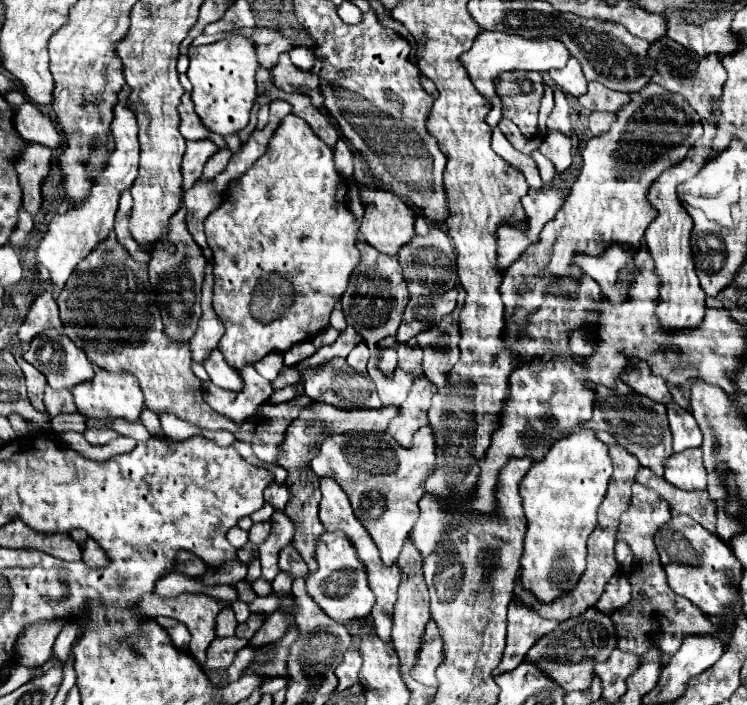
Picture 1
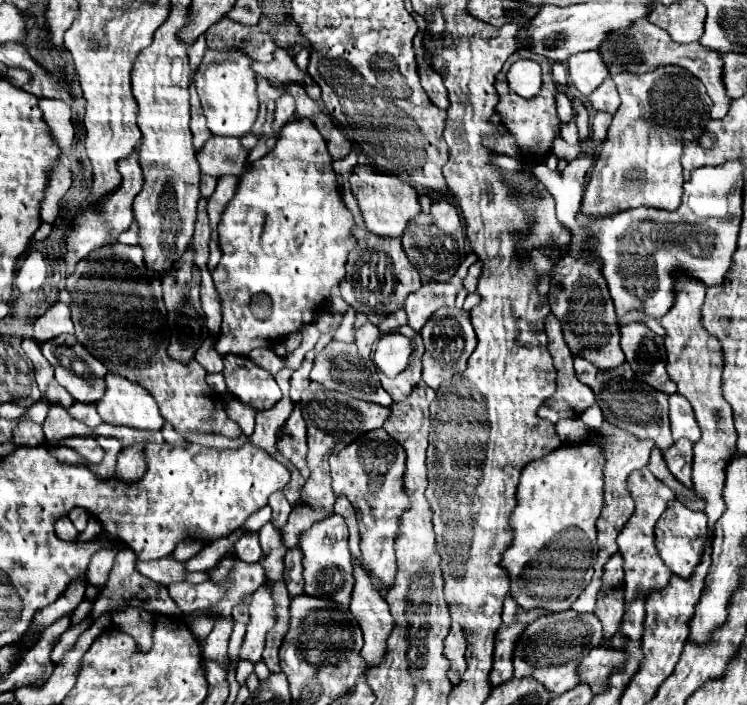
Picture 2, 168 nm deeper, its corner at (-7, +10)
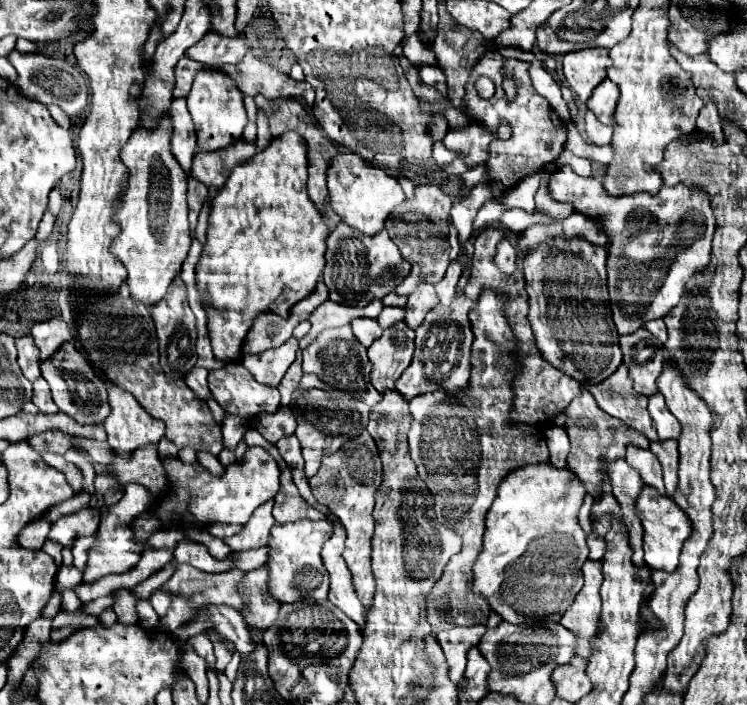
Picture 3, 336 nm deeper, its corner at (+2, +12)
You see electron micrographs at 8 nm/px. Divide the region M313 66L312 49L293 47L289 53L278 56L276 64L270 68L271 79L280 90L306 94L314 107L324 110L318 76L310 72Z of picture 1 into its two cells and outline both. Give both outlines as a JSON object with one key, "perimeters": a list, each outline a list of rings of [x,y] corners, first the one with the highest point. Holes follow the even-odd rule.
{"perimeters":[[[[303,46],[293,47],[288,54],[291,62],[293,62],[294,66],[299,68],[299,70],[308,72],[313,68],[312,49]]],[[[288,53],[278,56],[276,64],[270,68],[273,84],[284,92],[306,94],[312,100],[312,105],[324,110],[323,97],[319,89],[318,76],[312,72],[303,72],[295,67]]]]}

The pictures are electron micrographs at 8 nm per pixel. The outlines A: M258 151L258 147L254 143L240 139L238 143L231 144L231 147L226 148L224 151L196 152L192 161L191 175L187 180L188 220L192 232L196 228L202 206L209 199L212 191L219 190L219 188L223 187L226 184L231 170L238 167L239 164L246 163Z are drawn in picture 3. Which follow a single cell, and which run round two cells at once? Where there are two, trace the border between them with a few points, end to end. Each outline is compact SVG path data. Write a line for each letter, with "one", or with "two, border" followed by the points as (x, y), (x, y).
A: two, border (190, 177), (192, 176), (199, 182), (204, 183), (211, 191)

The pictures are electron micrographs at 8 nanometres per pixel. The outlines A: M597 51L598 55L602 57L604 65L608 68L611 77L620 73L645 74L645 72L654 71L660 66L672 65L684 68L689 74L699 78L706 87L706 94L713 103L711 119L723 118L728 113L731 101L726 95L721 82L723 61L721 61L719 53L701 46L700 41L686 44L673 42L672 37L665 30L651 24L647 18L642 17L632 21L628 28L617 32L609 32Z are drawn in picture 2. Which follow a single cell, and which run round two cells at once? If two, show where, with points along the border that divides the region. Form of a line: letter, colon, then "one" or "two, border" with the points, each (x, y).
A: one

